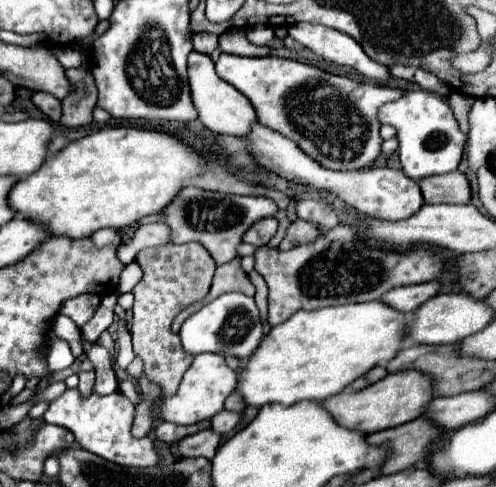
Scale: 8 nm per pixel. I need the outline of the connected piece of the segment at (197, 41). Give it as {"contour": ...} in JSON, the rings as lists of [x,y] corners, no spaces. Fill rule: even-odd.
{"contour":[[[193,34],[193,50],[201,54],[211,54],[217,48],[215,34]]]}

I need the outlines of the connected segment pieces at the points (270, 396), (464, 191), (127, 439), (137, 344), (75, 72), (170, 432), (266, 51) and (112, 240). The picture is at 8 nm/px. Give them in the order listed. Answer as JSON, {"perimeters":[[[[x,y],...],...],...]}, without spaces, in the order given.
{"perimeters":[[[[363,302],[363,304],[343,304],[319,310],[301,310],[295,312],[287,322],[275,326],[265,334],[259,348],[243,362],[243,370],[237,376],[237,388],[245,404],[261,408],[265,404],[283,404],[293,406],[303,400],[325,400],[343,392],[353,380],[363,376],[367,370],[381,362],[389,362],[403,342],[403,328],[407,316],[385,306],[383,302]]],[[[455,170],[441,176],[429,176],[419,180],[421,194],[427,204],[469,204],[471,186],[463,172]]],[[[65,390],[57,400],[51,402],[51,406],[45,412],[45,422],[65,426],[73,432],[77,444],[109,462],[115,462],[119,466],[155,466],[157,454],[153,448],[151,438],[133,438],[131,436],[131,422],[133,422],[135,406],[133,402],[123,396],[121,392],[113,392],[109,396],[97,396],[91,394],[89,398],[81,398],[77,390]]],[[[197,242],[181,246],[167,244],[167,246],[143,248],[137,254],[135,262],[141,266],[143,278],[133,288],[135,304],[129,322],[129,330],[133,336],[133,350],[137,356],[143,358],[143,368],[147,378],[151,382],[161,384],[163,394],[173,394],[185,370],[191,366],[193,356],[183,352],[179,336],[171,332],[171,322],[183,308],[207,296],[215,272],[215,262],[209,256],[209,252]]],[[[89,64],[67,70],[69,80],[73,82],[73,92],[63,100],[61,126],[79,128],[93,122],[93,108],[97,104],[97,88]]],[[[209,420],[201,422],[201,426],[199,426],[199,424],[177,426],[177,424],[171,424],[171,422],[163,422],[163,424],[159,424],[159,426],[155,428],[155,438],[161,440],[161,442],[171,444],[171,442],[175,442],[175,440],[179,440],[179,438],[191,436],[191,434],[195,434],[195,432],[199,432],[199,430],[205,430],[205,428],[209,428]]],[[[227,30],[219,36],[219,50],[235,56],[269,56],[271,48],[255,46],[247,40],[245,30]]],[[[115,228],[97,230],[97,232],[91,236],[91,240],[93,240],[95,246],[107,246],[107,244],[115,244],[115,246],[119,246],[119,244],[121,244],[121,236],[117,234]]]]}

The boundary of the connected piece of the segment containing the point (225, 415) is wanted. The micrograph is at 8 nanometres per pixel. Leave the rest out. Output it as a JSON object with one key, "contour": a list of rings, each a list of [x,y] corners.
{"contour":[[[221,410],[219,414],[215,414],[213,418],[211,418],[211,428],[217,432],[217,434],[229,434],[235,426],[237,426],[237,422],[239,422],[239,418],[241,418],[241,414],[231,414],[231,412],[227,412],[227,410]]]}

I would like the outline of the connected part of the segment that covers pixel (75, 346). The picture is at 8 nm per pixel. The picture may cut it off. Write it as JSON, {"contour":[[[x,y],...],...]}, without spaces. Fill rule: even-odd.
{"contour":[[[59,314],[57,320],[53,322],[53,332],[59,338],[65,338],[71,346],[71,352],[75,358],[79,358],[83,354],[83,344],[81,344],[81,330],[75,326],[75,322],[69,316]]]}

